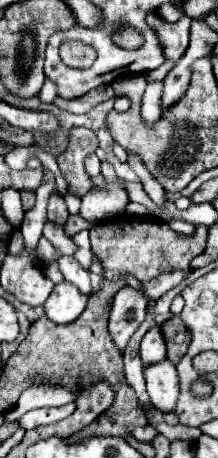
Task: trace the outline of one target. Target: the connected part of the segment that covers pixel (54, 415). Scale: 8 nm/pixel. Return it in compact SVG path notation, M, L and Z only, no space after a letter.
M69 403L69 405L63 405L63 407L51 407L51 409L33 409L33 411L27 411L19 423L21 423L21 429L29 431L29 429L35 429L35 427L41 427L41 425L49 425L49 423L55 423L55 421L61 421L65 417L69 417L73 411L75 411L75 403Z

